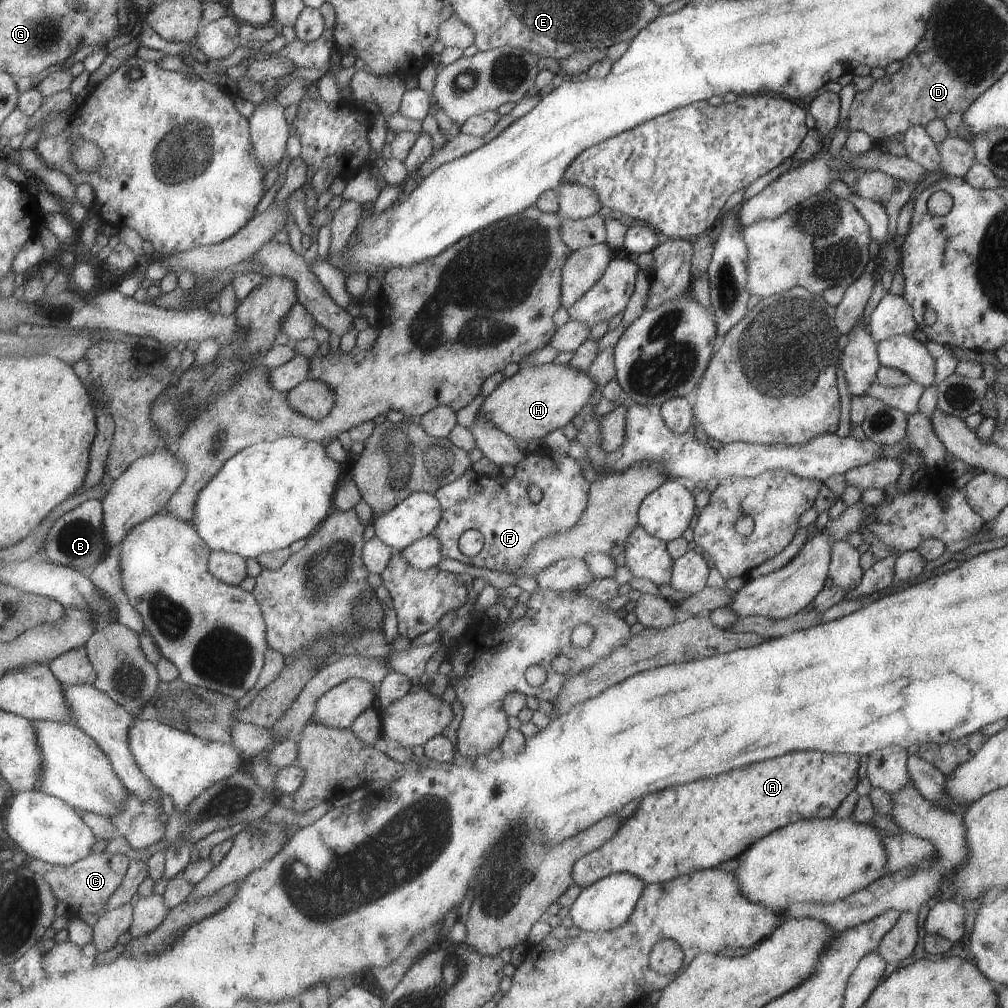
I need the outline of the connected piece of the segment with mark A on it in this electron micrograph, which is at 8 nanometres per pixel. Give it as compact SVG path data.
M792 752L768 762L750 764L720 776L650 794L642 798L636 812L624 821L616 836L577 862L573 876L575 882L583 889L614 873L637 875L647 885L669 881L736 859L748 846L756 844L776 828L806 819L834 817L836 809L859 783L860 757L857 754Z

